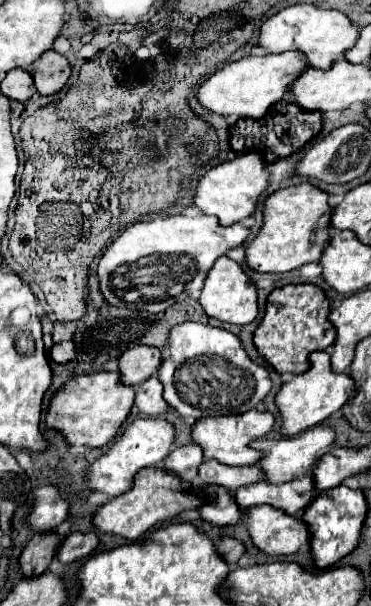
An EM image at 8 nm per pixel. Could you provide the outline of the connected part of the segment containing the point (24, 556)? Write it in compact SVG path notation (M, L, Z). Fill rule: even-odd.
M33 535L33 539L27 543L27 547L19 555L19 571L23 577L39 577L45 573L47 565L53 561L53 555L63 541L65 535Z

